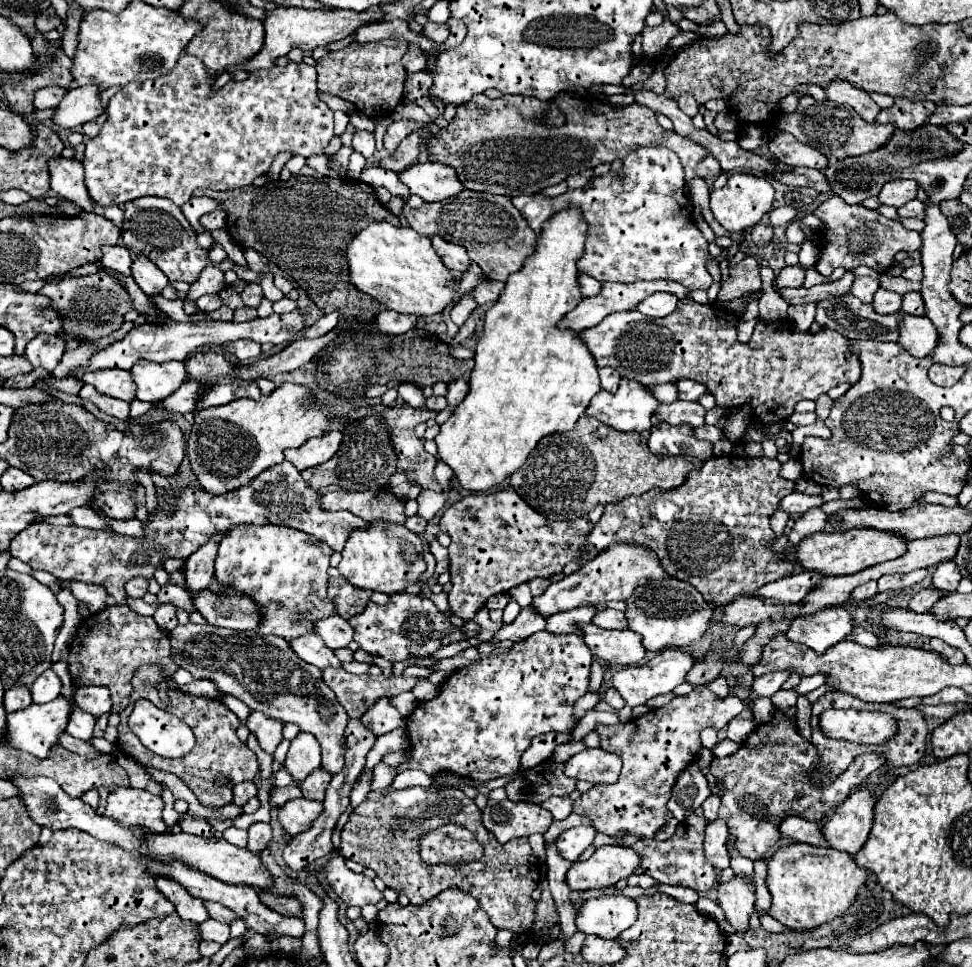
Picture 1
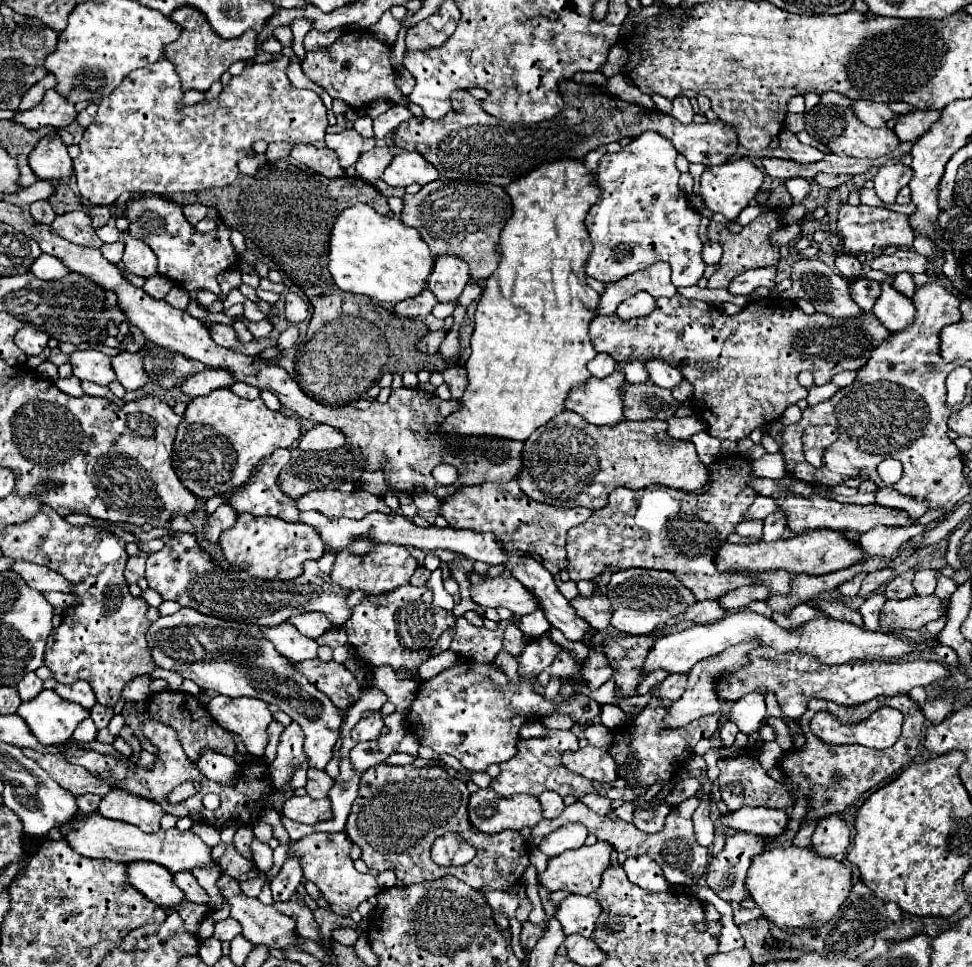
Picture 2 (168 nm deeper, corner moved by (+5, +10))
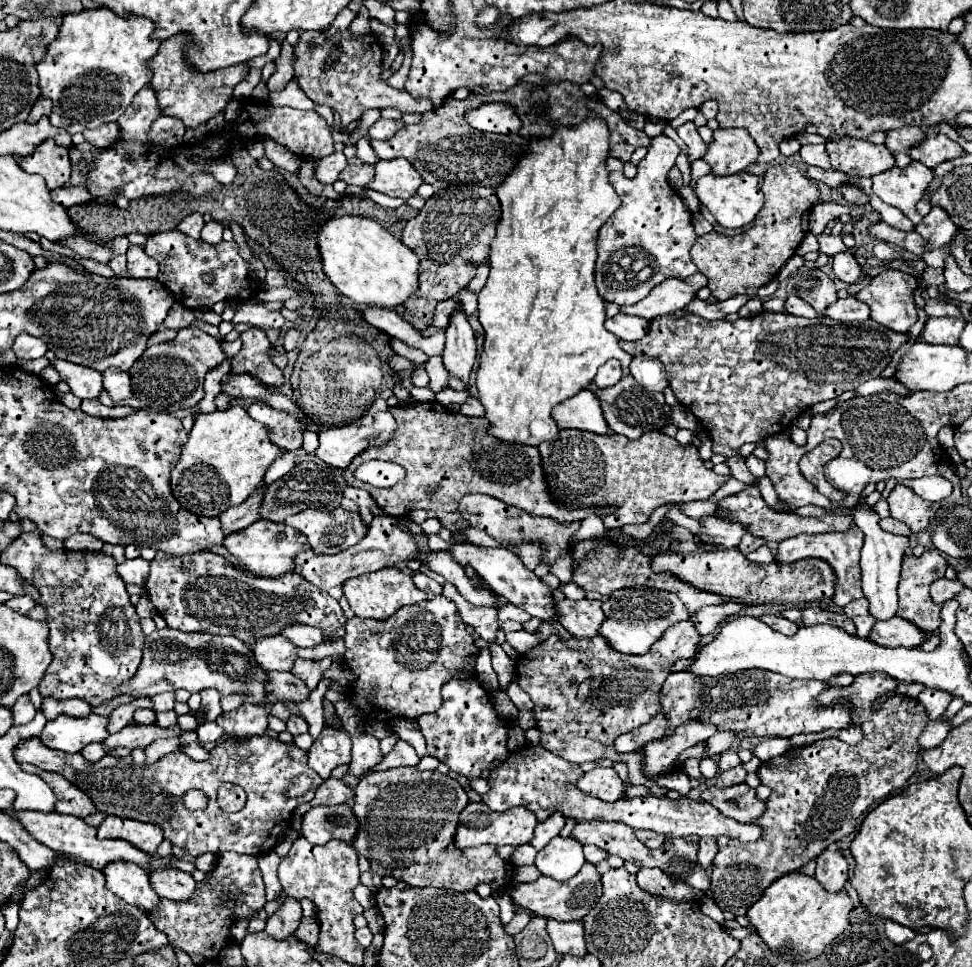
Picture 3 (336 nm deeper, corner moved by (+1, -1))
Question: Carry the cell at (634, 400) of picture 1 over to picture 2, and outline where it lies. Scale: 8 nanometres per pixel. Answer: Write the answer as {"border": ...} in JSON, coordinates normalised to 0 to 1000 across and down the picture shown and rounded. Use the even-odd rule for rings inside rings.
{"border":[[[633,384],[624,392],[606,390],[600,400],[587,402],[581,423],[596,427],[610,440],[633,440],[641,433],[639,398],[643,388]]]}

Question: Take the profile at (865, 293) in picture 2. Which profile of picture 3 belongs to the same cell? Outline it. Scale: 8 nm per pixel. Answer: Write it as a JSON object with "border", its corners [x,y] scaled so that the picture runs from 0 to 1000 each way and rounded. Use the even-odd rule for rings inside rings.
{"border":[[[869,308],[869,310],[861,310],[859,314],[855,314],[849,327],[863,331],[863,333],[878,333],[878,331],[888,333],[894,329],[894,325],[896,325],[896,319],[890,312],[882,308]]]}

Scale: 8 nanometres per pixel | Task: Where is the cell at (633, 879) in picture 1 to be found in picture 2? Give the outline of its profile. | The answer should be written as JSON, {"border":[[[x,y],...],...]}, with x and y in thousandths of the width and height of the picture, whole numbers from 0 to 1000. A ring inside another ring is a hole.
{"border":[[[645,886],[643,892],[641,892],[641,899],[643,899],[647,911],[657,915],[664,921],[678,923],[678,921],[686,921],[690,917],[686,913],[686,909],[682,907],[680,897],[672,888],[666,888],[666,886]]]}

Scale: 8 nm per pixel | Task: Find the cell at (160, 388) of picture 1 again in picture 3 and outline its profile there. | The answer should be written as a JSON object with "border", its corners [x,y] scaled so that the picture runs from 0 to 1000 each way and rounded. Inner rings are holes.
{"border":[[[112,381],[106,385],[106,401],[118,416],[131,414],[137,410],[135,405],[135,389],[122,381]]]}

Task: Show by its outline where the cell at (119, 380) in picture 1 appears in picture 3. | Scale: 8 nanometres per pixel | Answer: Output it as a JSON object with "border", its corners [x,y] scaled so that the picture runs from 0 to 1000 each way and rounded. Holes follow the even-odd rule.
{"border":[[[57,372],[52,376],[61,387],[63,393],[67,393],[73,401],[73,405],[81,412],[100,412],[106,405],[106,387],[83,378],[83,376],[75,376],[69,372]]]}

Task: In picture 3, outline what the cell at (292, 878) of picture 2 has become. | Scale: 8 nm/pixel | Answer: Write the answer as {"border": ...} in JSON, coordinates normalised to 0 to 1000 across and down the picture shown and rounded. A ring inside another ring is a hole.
{"border":[[[295,927],[289,939],[275,949],[273,962],[283,970],[295,970],[306,962],[308,951],[310,951],[310,935],[306,929]]]}

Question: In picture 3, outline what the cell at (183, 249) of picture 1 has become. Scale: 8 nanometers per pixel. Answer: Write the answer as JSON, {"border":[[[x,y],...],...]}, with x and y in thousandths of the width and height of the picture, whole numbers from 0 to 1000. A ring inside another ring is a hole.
{"border":[[[176,238],[176,240],[153,242],[147,256],[166,275],[162,290],[168,292],[168,296],[176,300],[178,308],[192,319],[217,319],[221,312],[227,312],[227,310],[236,310],[236,308],[252,310],[262,306],[264,296],[256,290],[254,271],[244,263],[246,256],[242,248],[217,254],[217,252],[203,250],[199,246],[192,246],[192,242],[184,238]],[[211,283],[217,283],[219,290],[211,292],[209,290]]]}

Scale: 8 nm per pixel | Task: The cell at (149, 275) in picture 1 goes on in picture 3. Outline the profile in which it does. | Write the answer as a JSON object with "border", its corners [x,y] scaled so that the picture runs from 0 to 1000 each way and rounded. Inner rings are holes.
{"border":[[[133,254],[131,259],[131,281],[135,287],[162,287],[164,273],[153,267],[147,254]]]}

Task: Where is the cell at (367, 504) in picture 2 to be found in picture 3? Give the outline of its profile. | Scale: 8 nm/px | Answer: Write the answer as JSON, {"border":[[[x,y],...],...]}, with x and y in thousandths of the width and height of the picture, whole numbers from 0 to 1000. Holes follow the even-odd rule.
{"border":[[[351,523],[343,527],[316,525],[303,534],[297,534],[293,542],[316,552],[324,573],[347,573],[349,569],[367,563],[380,548],[369,529],[359,529]]]}

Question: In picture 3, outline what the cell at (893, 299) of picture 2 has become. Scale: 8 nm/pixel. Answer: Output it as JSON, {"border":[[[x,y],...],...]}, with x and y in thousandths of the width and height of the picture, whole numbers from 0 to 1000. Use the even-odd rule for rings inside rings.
{"border":[[[927,279],[906,281],[888,298],[882,308],[896,316],[896,331],[921,343],[933,345],[943,333],[939,300],[943,290]]]}

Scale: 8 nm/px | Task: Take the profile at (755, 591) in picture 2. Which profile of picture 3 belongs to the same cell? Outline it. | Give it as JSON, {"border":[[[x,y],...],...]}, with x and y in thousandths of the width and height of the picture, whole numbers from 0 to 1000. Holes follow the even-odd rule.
{"border":[[[746,623],[744,627],[727,627],[727,629],[723,629],[723,631],[717,631],[717,633],[711,637],[711,641],[715,643],[719,656],[721,656],[721,658],[727,658],[727,656],[731,656],[744,641],[760,635],[760,633],[766,631],[766,629],[769,629],[769,625],[764,625],[764,623]]]}

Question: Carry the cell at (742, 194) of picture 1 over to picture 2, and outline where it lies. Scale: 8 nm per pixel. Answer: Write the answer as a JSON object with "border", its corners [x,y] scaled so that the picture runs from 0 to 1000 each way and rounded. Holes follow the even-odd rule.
{"border":[[[756,164],[738,173],[725,173],[721,181],[721,204],[734,220],[742,220],[754,229],[779,202],[783,191],[785,191],[785,177],[771,164]]]}

